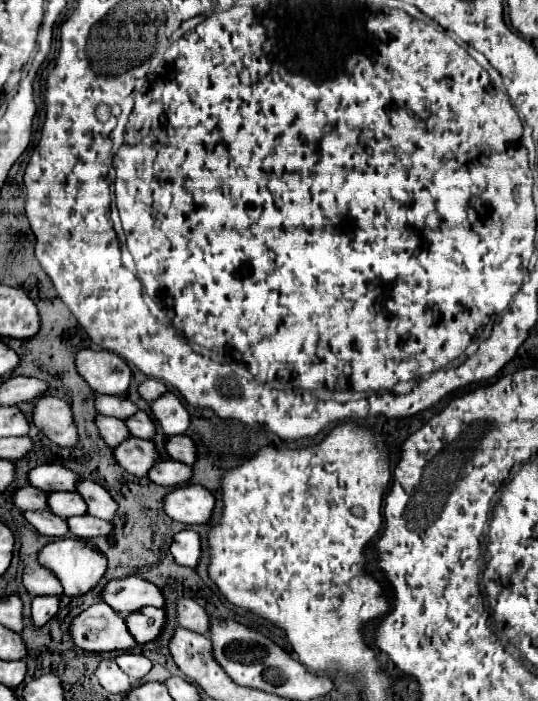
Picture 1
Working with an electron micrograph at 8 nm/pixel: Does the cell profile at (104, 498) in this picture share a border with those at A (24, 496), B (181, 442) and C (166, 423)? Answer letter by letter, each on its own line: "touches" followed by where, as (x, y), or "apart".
A: apart
B: apart
C: apart

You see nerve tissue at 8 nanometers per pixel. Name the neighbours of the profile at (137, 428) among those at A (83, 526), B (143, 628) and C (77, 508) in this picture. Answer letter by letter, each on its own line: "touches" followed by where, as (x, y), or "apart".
A: apart
B: apart
C: apart

